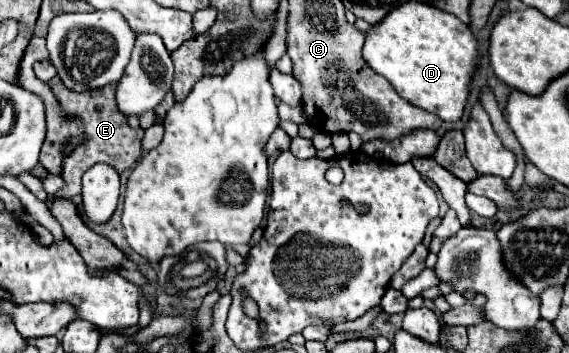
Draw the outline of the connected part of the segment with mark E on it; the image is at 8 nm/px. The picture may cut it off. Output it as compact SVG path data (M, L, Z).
M53 78L51 82L51 90L61 106L61 110L69 116L75 116L83 122L83 142L79 146L75 146L75 150L71 150L65 158L63 158L63 166L61 166L61 174L65 178L65 198L71 198L75 194L81 192L81 176L85 170L89 170L93 164L97 162L105 162L109 166L113 166L117 172L123 172L127 168L133 168L139 158L141 158L141 138L143 138L143 130L133 130L127 124L127 118L119 112L117 104L115 104L115 88L117 84L107 84L103 88L97 90L83 90L83 92L73 92L69 90L61 78Z

